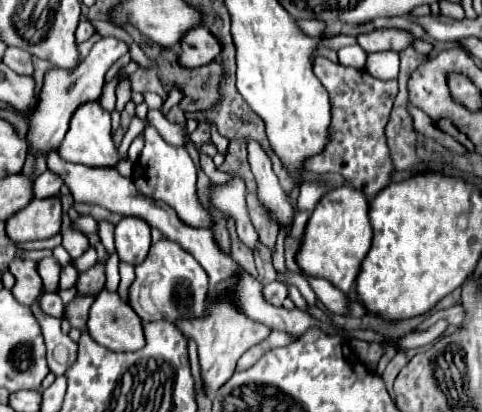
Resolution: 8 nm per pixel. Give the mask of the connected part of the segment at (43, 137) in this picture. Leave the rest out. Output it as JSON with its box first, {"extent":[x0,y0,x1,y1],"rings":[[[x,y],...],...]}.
{"extent":[28,37,128,157],"rings":[[[104,37],[92,47],[90,55],[84,59],[84,63],[74,73],[66,73],[64,69],[48,69],[44,73],[44,83],[42,83],[40,93],[38,93],[38,103],[32,107],[32,113],[30,113],[28,141],[32,147],[30,149],[32,157],[38,157],[38,155],[46,157],[47,153],[60,146],[69,129],[70,117],[72,117],[74,109],[78,105],[82,105],[82,101],[100,99],[106,71],[126,51],[128,51],[128,47],[120,39]]]}

